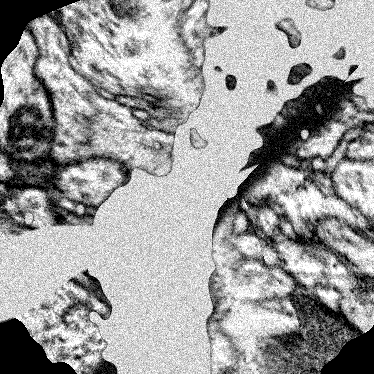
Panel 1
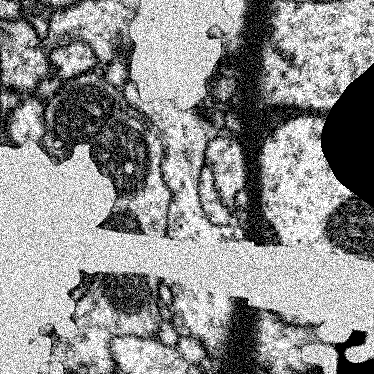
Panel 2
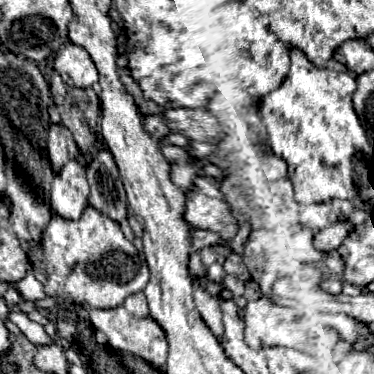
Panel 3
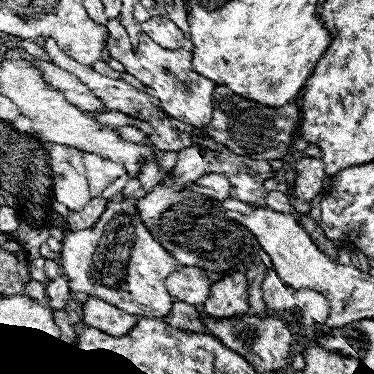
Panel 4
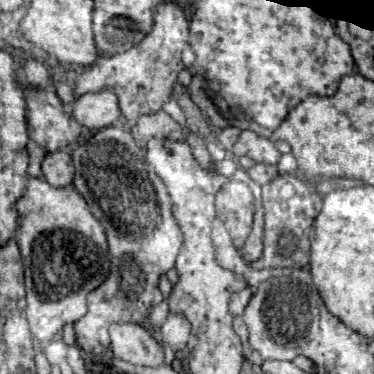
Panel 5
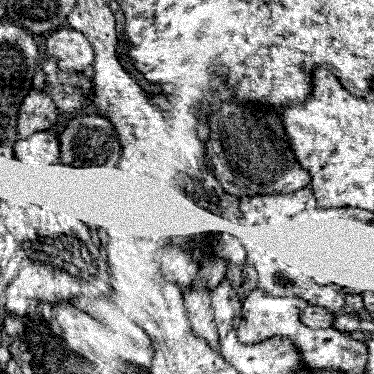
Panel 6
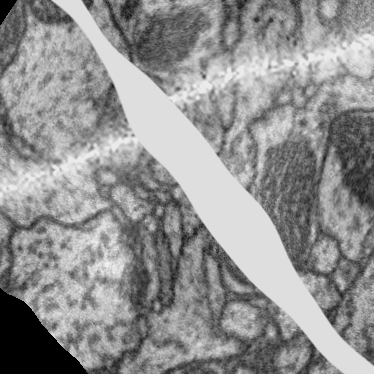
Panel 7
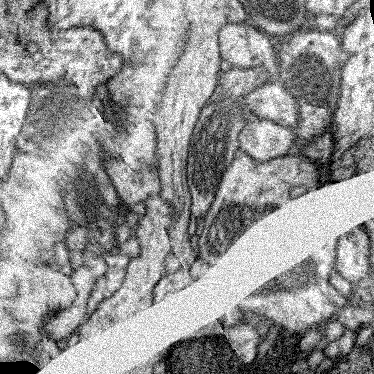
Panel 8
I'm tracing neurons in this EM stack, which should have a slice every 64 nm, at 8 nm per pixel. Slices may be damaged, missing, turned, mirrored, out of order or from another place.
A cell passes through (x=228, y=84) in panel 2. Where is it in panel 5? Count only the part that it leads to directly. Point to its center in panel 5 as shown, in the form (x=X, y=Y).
(x=229, y=135)

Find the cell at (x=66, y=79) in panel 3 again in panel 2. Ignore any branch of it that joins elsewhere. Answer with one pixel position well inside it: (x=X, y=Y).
(x=80, y=58)

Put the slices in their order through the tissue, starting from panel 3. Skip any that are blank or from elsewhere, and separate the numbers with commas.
3, 6, 8, 4, 1, 7, 5, 2

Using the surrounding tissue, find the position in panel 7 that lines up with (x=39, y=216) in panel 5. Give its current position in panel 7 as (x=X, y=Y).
(x=362, y=229)

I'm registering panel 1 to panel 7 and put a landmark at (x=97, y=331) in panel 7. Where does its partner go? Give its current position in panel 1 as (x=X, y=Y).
(x=102, y=46)

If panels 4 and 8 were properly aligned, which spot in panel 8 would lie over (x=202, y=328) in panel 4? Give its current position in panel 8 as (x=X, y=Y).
(x=326, y=122)

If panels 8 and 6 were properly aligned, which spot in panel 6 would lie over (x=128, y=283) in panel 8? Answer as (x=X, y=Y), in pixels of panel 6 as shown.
(x=181, y=330)

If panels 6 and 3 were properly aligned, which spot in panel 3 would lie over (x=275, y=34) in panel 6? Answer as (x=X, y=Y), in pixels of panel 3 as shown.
(x=260, y=27)

